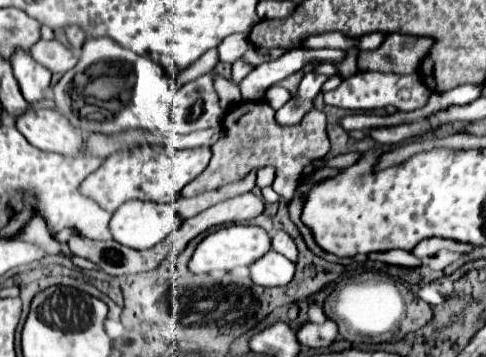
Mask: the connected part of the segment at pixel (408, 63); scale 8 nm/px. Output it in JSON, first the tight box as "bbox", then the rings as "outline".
{"bbox":[359,33,433,73],"outline":[[[389,33],[381,47],[373,51],[359,51],[359,69],[413,73],[419,69],[431,43],[433,41],[427,37]]]}

